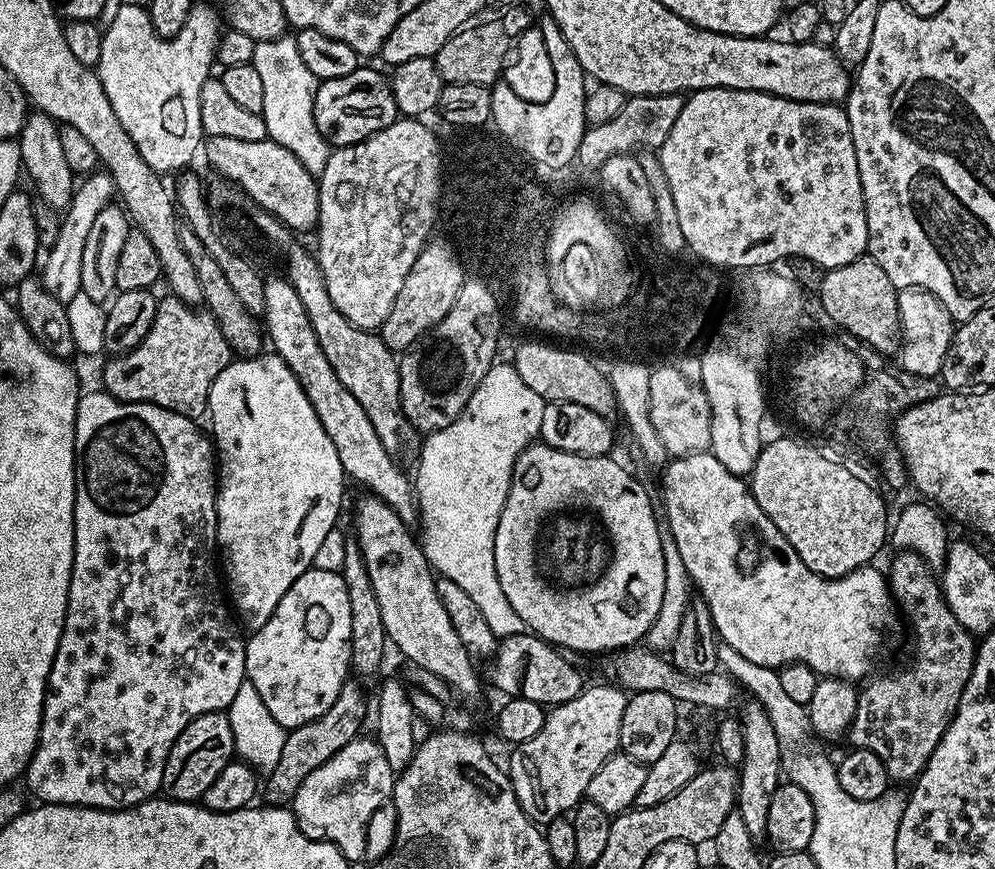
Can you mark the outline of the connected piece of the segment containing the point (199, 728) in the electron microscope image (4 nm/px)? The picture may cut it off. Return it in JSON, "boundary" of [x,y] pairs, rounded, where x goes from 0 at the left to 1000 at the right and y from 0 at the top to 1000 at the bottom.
{"boundary":[[[228,818],[203,822],[179,845],[171,868],[167,872],[167,886],[163,891],[161,906],[164,915],[170,921],[184,921],[186,923],[200,922],[207,908],[227,886],[237,870],[235,845],[231,840],[231,826]]]}

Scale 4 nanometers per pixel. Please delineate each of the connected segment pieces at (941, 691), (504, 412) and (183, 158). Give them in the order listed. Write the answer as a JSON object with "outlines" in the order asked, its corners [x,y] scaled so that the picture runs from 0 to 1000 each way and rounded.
{"outlines":[[[[905,633],[899,638],[890,662],[899,699],[917,722],[917,756],[897,773],[877,777],[867,788],[869,792],[863,793],[850,852],[856,861],[869,861],[882,868],[890,881],[893,899],[917,900],[931,881],[935,868],[939,868],[963,817],[967,794],[971,794],[971,780],[975,780],[979,766],[982,738],[959,711],[949,690],[945,669],[933,648],[921,635]]],[[[495,418],[494,423],[484,435],[482,443],[476,449],[466,475],[452,490],[439,497],[431,497],[425,503],[422,524],[416,543],[416,565],[420,581],[420,625],[426,633],[430,648],[445,666],[456,670],[480,697],[484,711],[492,719],[492,725],[501,734],[522,732],[528,726],[525,711],[517,707],[517,697],[509,689],[505,680],[505,670],[501,670],[501,651],[496,651],[496,614],[501,610],[501,596],[505,596],[505,582],[509,582],[509,573],[515,554],[515,542],[519,528],[542,503],[545,490],[545,472],[548,460],[525,435],[521,435],[514,418]]],[[[125,5],[113,18],[109,32],[104,33],[103,67],[98,75],[98,86],[107,104],[107,113],[111,113],[111,122],[115,122],[115,131],[119,131],[119,140],[131,154],[137,165],[139,177],[159,199],[180,199],[197,175],[202,174],[206,160],[203,150],[203,131],[199,127],[199,117],[203,108],[203,99],[214,86],[213,74],[218,72],[217,58],[221,54],[223,23],[213,9],[194,8],[187,30],[174,41],[160,41],[155,35],[153,23],[149,18],[148,8],[140,9],[137,5]]]]}

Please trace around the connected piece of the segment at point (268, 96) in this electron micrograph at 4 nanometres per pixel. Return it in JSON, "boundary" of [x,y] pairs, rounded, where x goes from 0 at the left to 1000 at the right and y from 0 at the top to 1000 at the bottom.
{"boundary":[[[286,39],[278,45],[258,47],[252,74],[262,86],[266,104],[262,133],[267,140],[270,160],[287,168],[304,186],[310,199],[321,203],[326,198],[334,175],[316,140],[316,113],[321,92],[305,71],[296,43]]]}

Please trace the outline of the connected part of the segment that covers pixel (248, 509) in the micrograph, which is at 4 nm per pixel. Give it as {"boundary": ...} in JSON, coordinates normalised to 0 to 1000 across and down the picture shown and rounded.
{"boundary":[[[262,407],[234,413],[233,418],[227,421],[227,426],[223,426],[219,435],[215,435],[215,444],[211,444],[207,479],[208,482],[213,482],[211,502],[215,507],[216,519],[219,521],[217,625],[224,640],[223,658],[227,664],[227,681],[231,687],[232,699],[236,701],[239,709],[239,703],[241,703],[240,712],[243,718],[243,712],[245,712],[244,722],[256,725],[267,720],[267,716],[271,716],[271,707],[275,707],[279,693],[283,693],[283,684],[287,684],[287,679],[291,679],[291,674],[299,670],[302,662],[319,648],[318,639],[321,638],[322,629],[329,624],[330,616],[333,614],[334,606],[337,605],[338,597],[342,594],[342,579],[346,575],[346,557],[348,558],[346,537],[340,527],[340,518],[336,518],[336,509],[332,509],[328,495],[324,495],[324,486],[320,486],[320,476],[316,476],[316,467],[312,467],[312,458],[308,458],[299,435],[295,435],[291,421],[287,421],[287,417],[283,417],[283,412],[279,409]]]}

